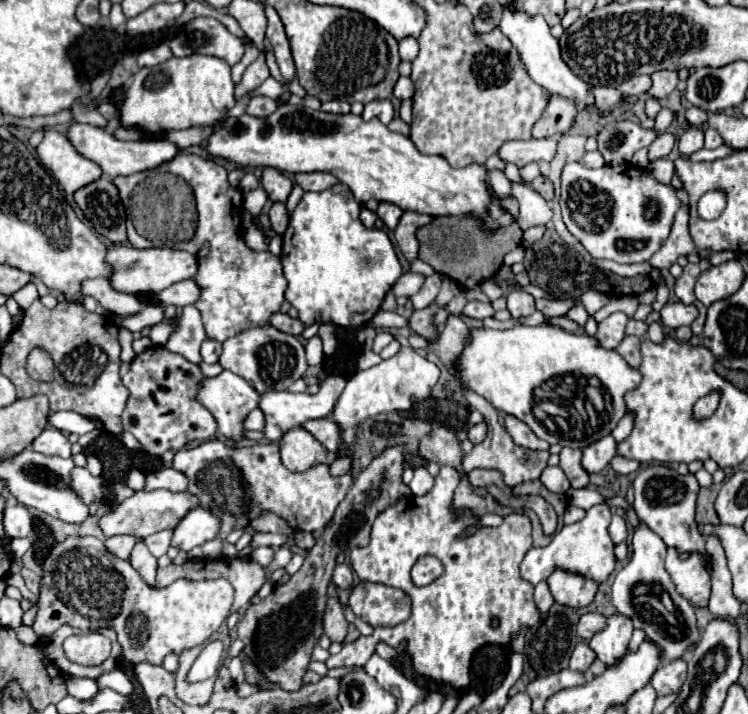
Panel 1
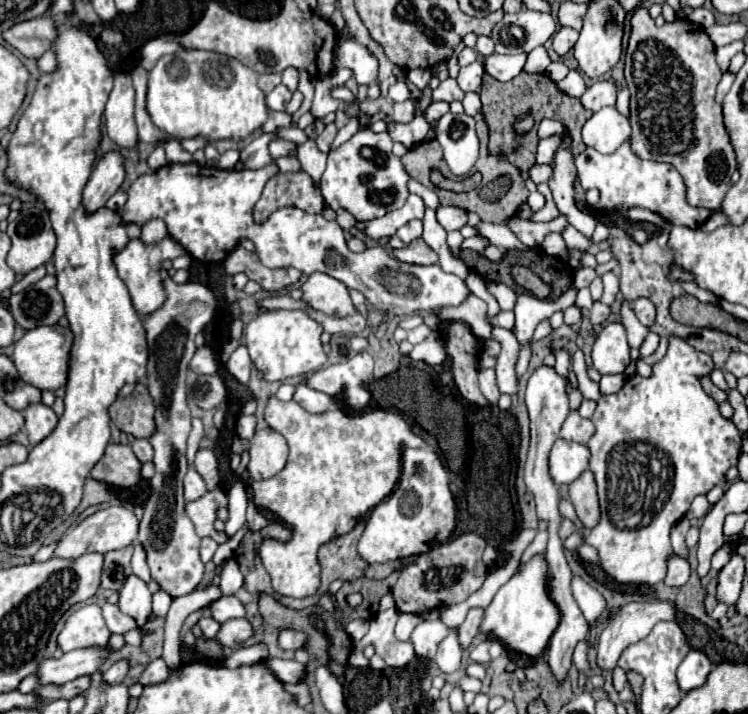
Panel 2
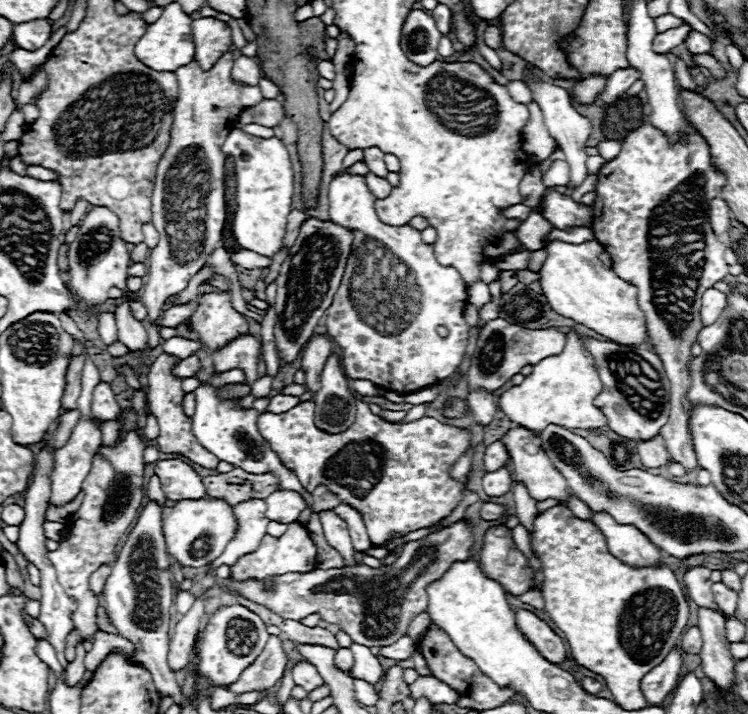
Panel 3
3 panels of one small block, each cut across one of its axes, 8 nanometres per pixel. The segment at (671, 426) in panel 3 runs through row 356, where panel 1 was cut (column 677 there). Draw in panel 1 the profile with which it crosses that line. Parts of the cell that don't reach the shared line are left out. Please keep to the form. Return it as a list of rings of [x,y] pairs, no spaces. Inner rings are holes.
[[[676,660],[676,662],[664,662],[658,666],[654,672],[650,684],[654,686],[658,696],[668,696],[672,692],[678,692],[680,686],[686,680],[686,660]]]

